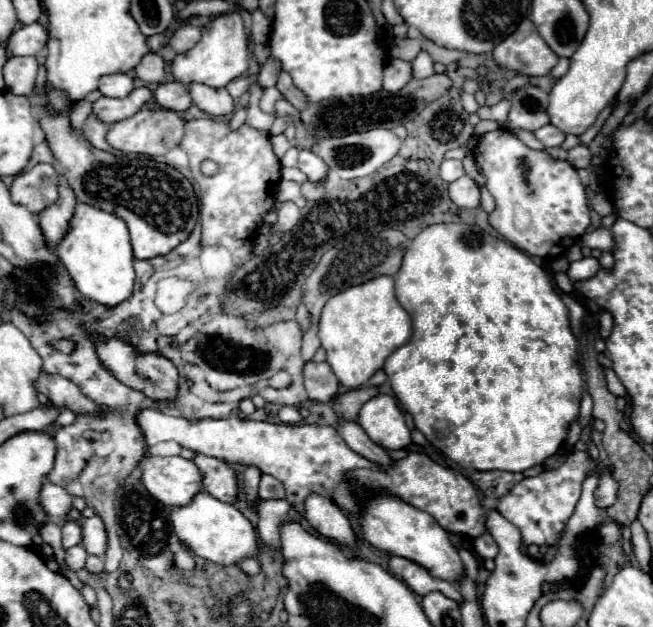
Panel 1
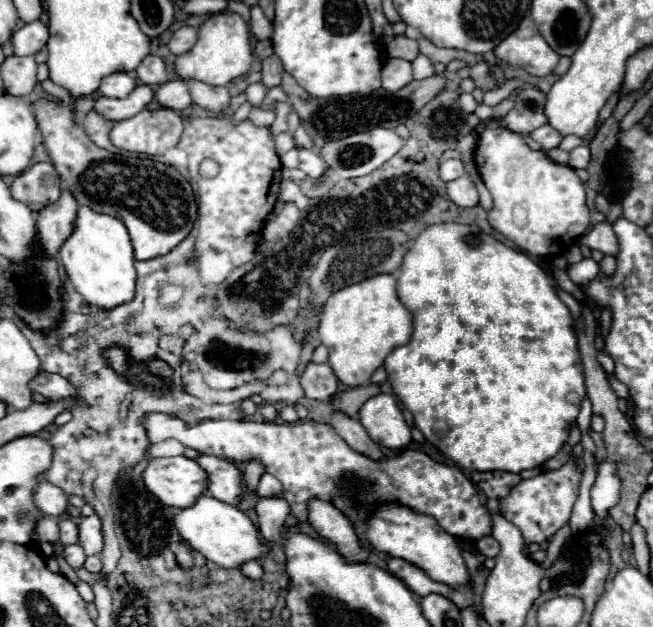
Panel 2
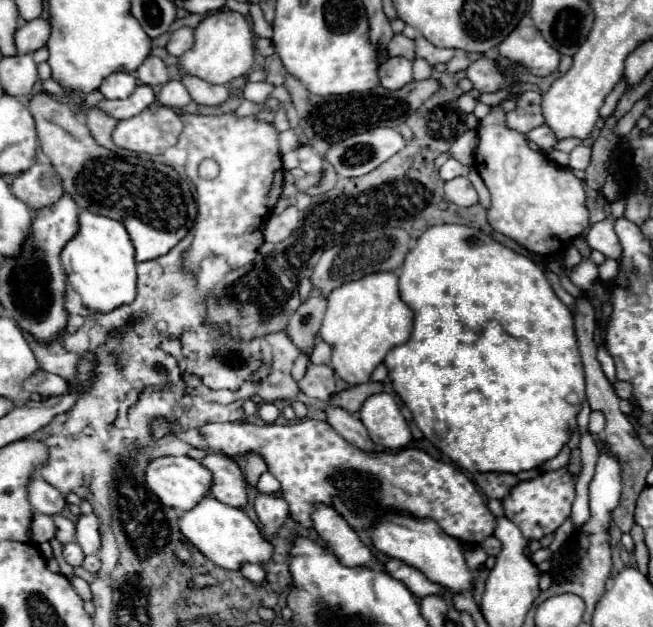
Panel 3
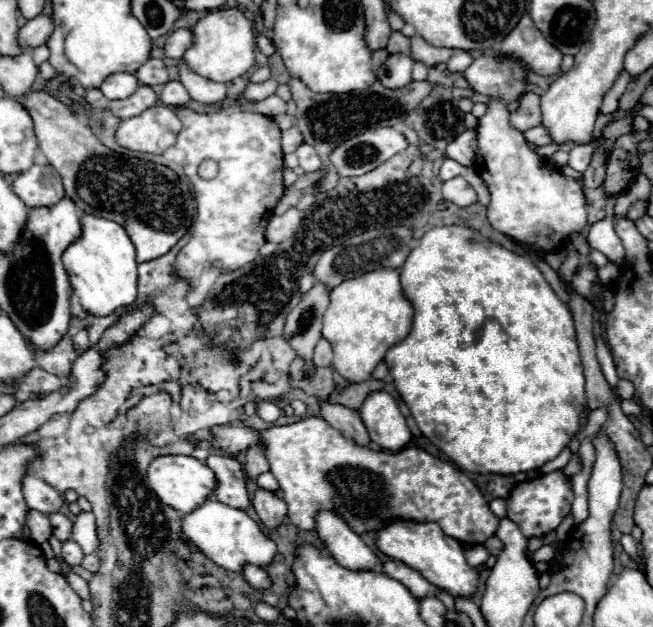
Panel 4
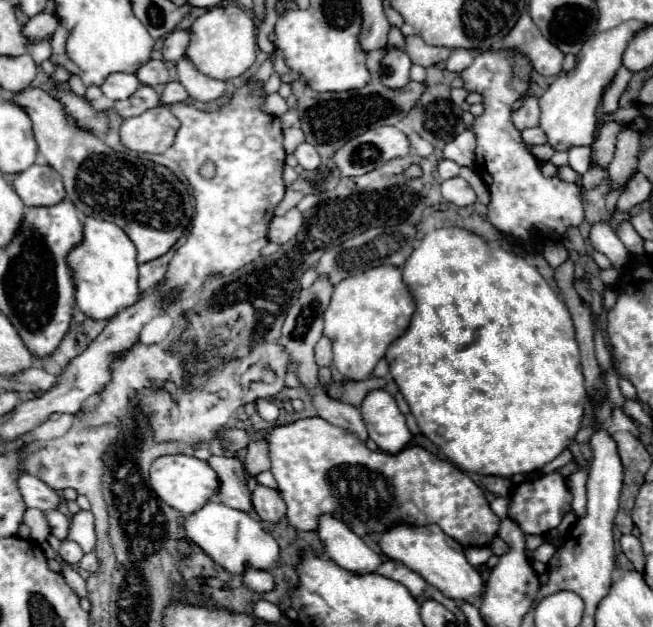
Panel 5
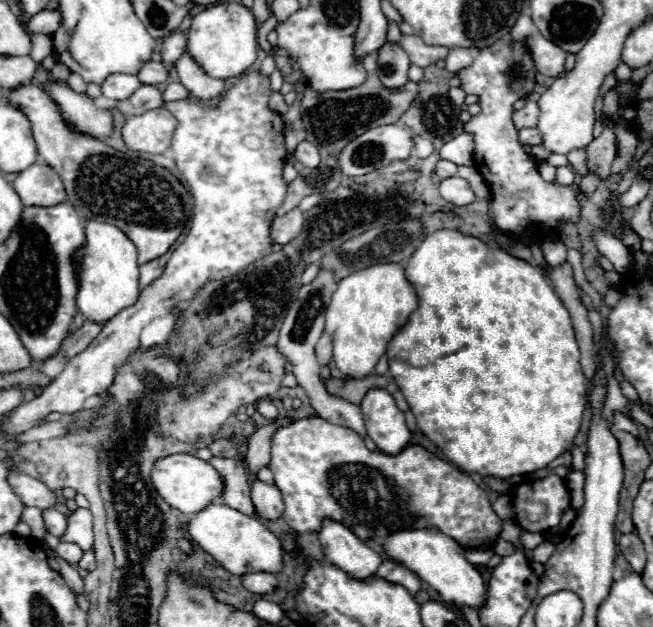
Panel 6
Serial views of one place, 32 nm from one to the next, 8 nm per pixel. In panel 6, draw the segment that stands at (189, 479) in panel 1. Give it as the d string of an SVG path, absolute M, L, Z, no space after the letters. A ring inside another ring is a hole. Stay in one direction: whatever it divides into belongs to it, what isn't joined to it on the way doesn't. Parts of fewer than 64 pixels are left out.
M174 454L158 460L152 468L152 482L154 482L154 488L160 492L160 496L172 508L188 516L198 514L210 502L218 500L224 492L224 478L220 476L220 472L206 460L200 460L198 456L192 456L192 454Z

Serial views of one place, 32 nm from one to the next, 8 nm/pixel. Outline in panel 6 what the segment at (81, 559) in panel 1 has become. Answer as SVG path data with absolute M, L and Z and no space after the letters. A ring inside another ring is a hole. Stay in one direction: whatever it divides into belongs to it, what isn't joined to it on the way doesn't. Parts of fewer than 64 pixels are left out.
M60 542L58 548L56 548L56 554L66 560L68 564L78 564L78 560L82 558L82 550L78 544L72 544L72 542Z

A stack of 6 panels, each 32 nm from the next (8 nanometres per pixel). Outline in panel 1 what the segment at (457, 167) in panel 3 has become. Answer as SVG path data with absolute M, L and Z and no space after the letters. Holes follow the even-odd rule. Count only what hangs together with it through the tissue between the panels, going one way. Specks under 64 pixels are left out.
M444 160L440 164L440 178L444 182L454 182L460 176L464 176L464 168L462 168L462 160Z

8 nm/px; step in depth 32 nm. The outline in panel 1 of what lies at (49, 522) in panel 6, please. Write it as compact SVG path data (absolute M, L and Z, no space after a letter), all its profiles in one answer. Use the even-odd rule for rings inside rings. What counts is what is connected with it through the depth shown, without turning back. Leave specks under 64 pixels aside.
M64 522L62 526L62 546L70 548L80 544L80 524L78 522Z

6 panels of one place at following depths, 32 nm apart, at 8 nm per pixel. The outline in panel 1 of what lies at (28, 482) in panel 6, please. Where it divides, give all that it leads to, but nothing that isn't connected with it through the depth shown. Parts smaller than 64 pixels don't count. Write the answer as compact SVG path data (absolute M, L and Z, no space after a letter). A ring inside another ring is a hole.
M44 482L40 488L40 496L38 502L42 506L42 510L52 516L52 518L64 518L68 514L68 510L72 508L72 494L64 492L64 488Z

